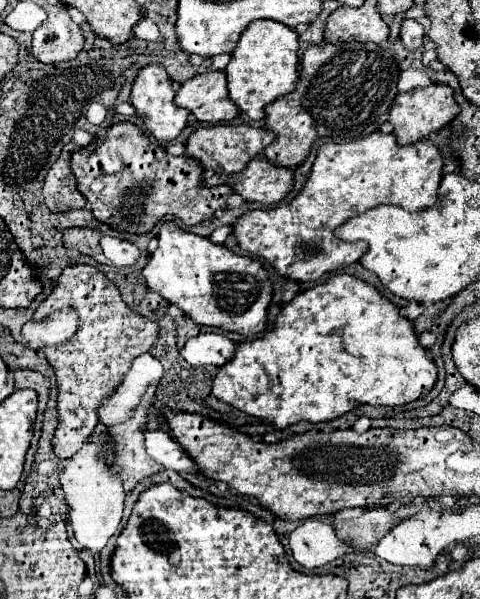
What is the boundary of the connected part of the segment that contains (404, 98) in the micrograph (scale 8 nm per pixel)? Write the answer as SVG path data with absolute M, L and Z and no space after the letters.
M428 85L420 89L410 89L406 93L398 93L388 115L388 123L394 127L392 135L396 137L398 145L410 145L424 137L428 137L432 131L442 129L448 125L456 115L460 113L458 103L452 97L452 89L448 85Z

